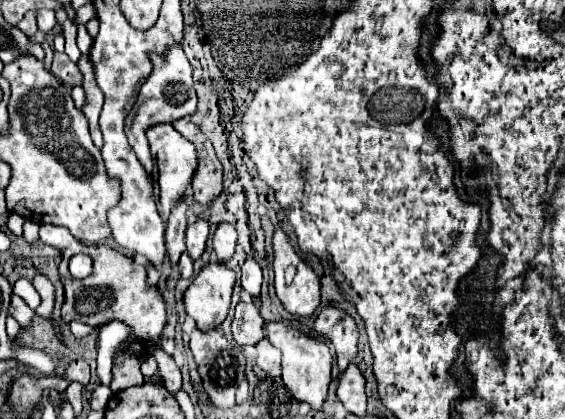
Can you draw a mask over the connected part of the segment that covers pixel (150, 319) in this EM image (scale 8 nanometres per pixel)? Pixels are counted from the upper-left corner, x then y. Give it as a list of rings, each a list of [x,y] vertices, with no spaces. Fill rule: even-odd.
[[[40,224],[40,240],[44,244],[56,246],[62,252],[59,273],[62,276],[64,292],[66,292],[66,300],[62,306],[62,320],[80,320],[84,324],[90,324],[92,328],[100,328],[102,324],[108,324],[112,320],[120,320],[120,322],[128,324],[132,330],[130,338],[118,346],[118,360],[114,360],[114,372],[112,372],[112,382],[110,382],[112,392],[120,392],[128,386],[144,384],[144,378],[140,374],[140,362],[148,352],[146,344],[152,338],[158,338],[166,326],[164,296],[160,294],[158,286],[148,284],[146,268],[136,264],[124,252],[118,252],[106,244],[86,246],[86,244],[78,242],[68,232],[68,228]],[[78,252],[84,252],[84,254],[92,256],[92,260],[94,260],[94,270],[84,280],[74,280],[68,269],[70,256],[74,256]],[[116,364],[120,364],[120,366],[116,366]]]

